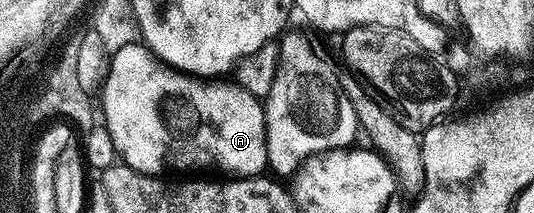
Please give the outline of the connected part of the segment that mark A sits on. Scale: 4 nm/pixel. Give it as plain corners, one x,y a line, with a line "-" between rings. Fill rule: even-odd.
143,43
127,45
122,47
114,54
111,54
108,62
108,77
102,86
104,93
104,117
102,123
110,131
110,139
114,139
114,147
118,154
119,160
139,173
149,175
160,175
165,171
167,165
184,165
188,157
184,154
184,148
187,147
188,141
196,148
196,153
200,157
209,157
212,161
217,161
224,169
229,169
229,174
239,175
242,177
254,177
263,174
268,169
268,152
266,151
266,119
264,118
264,107
261,98
256,97
250,91
246,91
239,85
228,79
205,79
203,77
192,77
188,73
182,73
179,69
171,69
169,65
152,54
152,50

